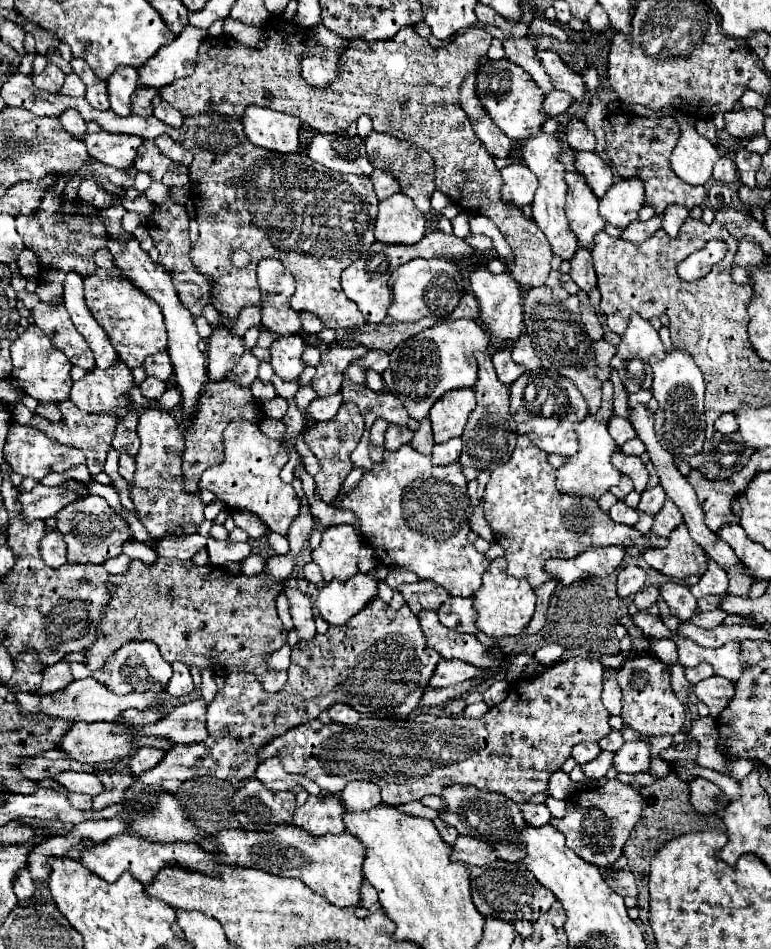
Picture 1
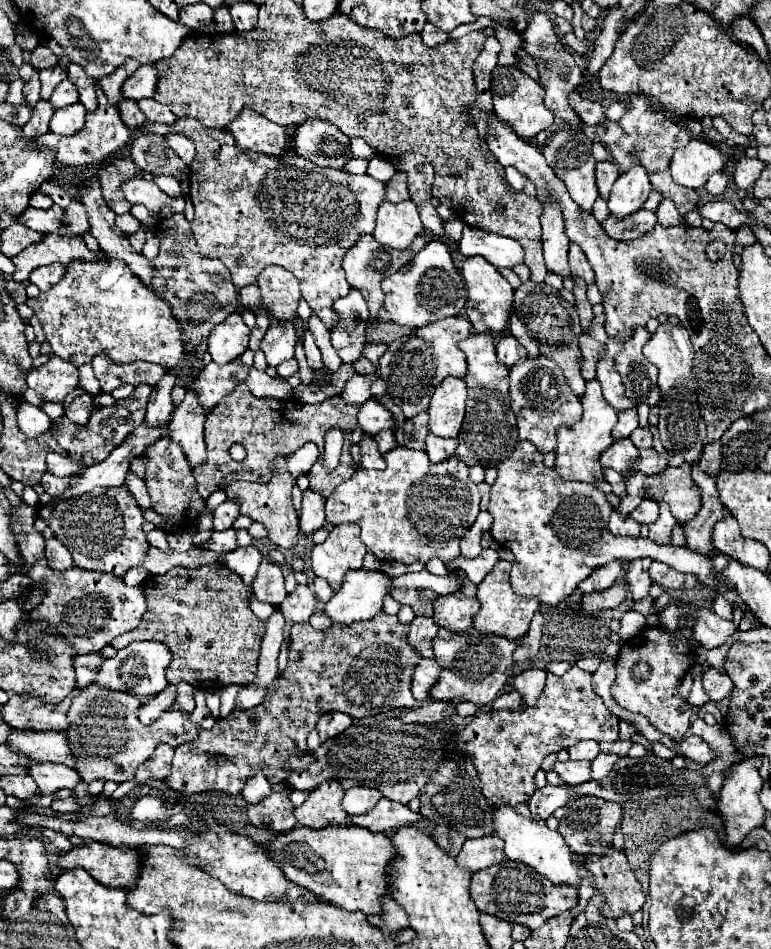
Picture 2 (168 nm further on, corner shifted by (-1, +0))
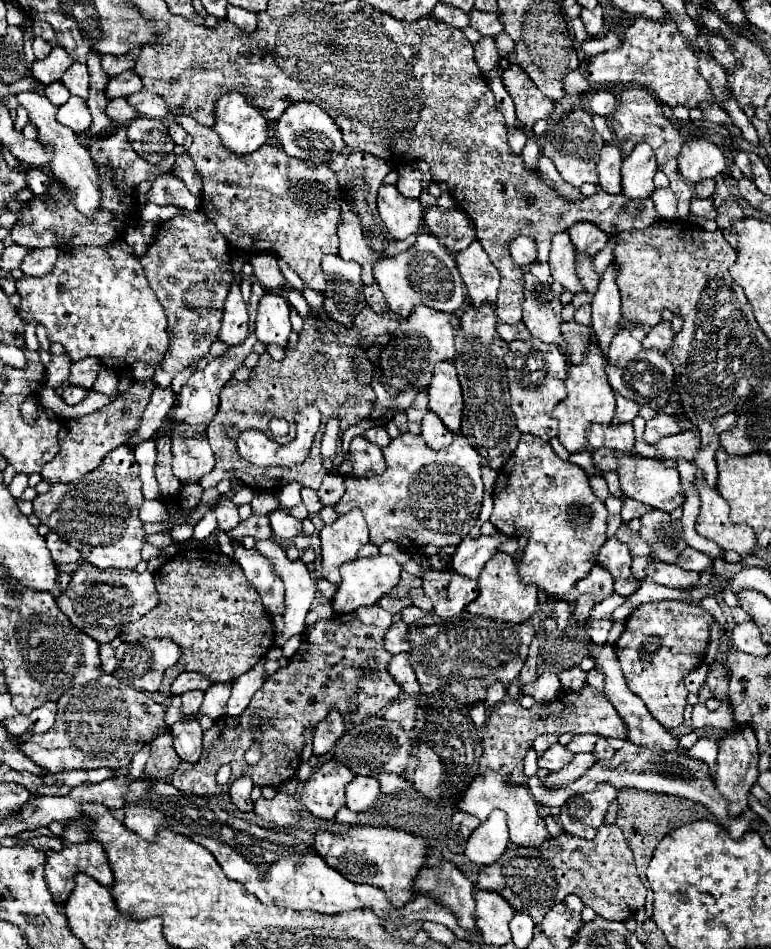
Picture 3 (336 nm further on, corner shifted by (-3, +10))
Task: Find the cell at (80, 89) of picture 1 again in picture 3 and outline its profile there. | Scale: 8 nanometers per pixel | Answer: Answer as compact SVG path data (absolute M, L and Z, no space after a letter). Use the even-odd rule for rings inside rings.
M52 82L52 84L48 84L48 86L44 88L44 96L46 96L54 106L62 106L62 104L70 98L70 92L68 92L62 84Z

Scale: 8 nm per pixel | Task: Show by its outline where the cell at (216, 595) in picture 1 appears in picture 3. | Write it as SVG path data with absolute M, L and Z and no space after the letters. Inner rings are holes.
M202 546L204 550L186 550L171 557L159 570L154 572L156 590L160 594L160 604L148 612L148 616L128 624L124 632L120 634L122 642L136 642L138 638L170 638L182 648L182 658L178 664L168 668L164 674L160 692L170 698L170 686L174 678L180 672L204 672L206 676L212 676L214 682L232 682L244 672L248 672L252 666L256 666L258 660L262 660L270 646L274 644L274 626L268 612L264 612L264 604L260 604L260 594L256 588L246 580L240 564L232 560L230 556L222 554L218 548Z

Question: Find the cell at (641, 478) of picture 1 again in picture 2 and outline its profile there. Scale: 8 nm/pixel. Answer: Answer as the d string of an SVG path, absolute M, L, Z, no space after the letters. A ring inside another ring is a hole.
M622 438L610 446L610 450L602 452L600 464L604 468L612 468L622 476L632 474L632 466L638 462L638 448L632 446L628 438Z

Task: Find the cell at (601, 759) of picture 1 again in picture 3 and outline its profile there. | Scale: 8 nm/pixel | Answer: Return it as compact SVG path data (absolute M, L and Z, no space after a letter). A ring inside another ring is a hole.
M554 744L538 758L538 766L546 768L550 772L556 772L556 770L564 768L564 764L568 764L568 760L572 760L572 756L574 754L568 752L568 748L564 748L560 744Z

